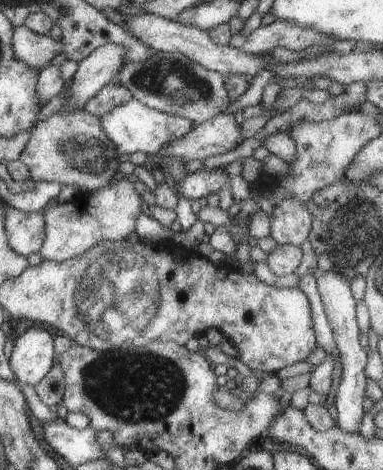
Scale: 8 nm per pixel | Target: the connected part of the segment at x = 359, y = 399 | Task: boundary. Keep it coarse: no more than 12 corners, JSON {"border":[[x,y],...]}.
{"border":[[316,275],[343,374],[336,425],[358,433],[367,375],[350,281]]}

